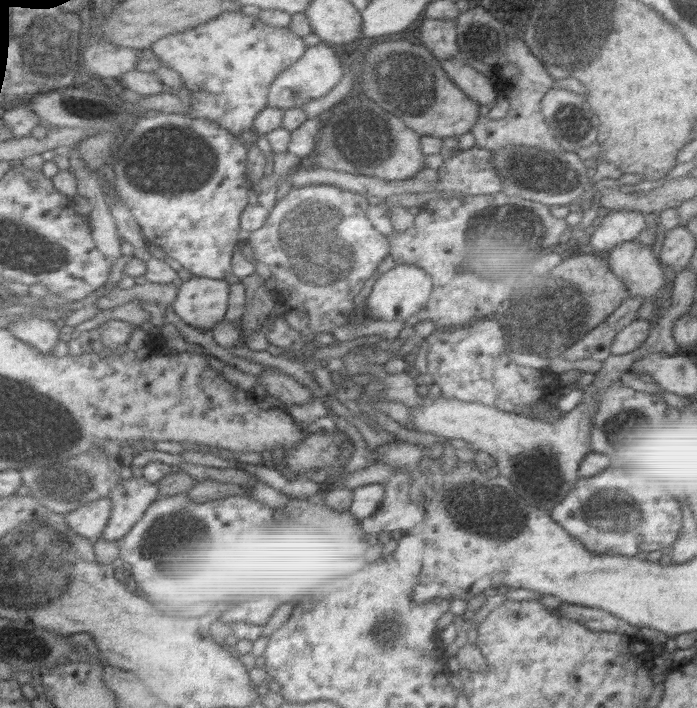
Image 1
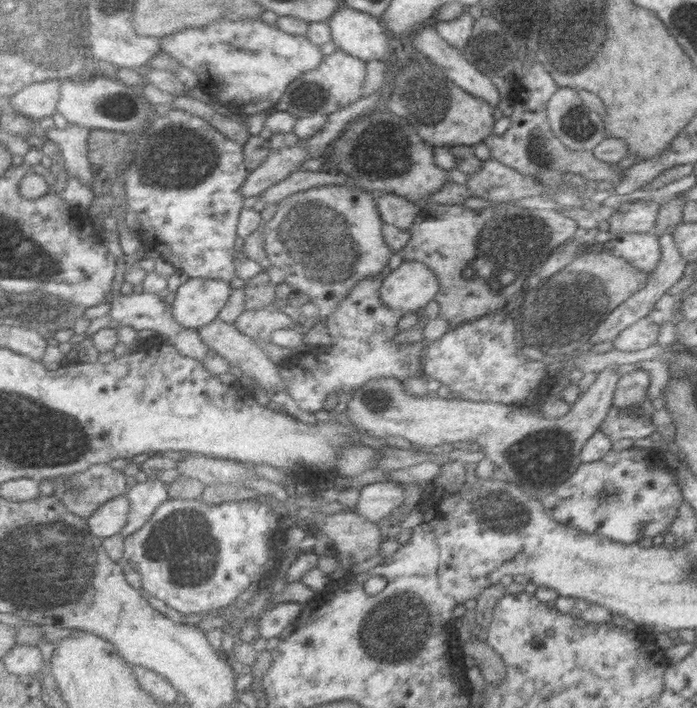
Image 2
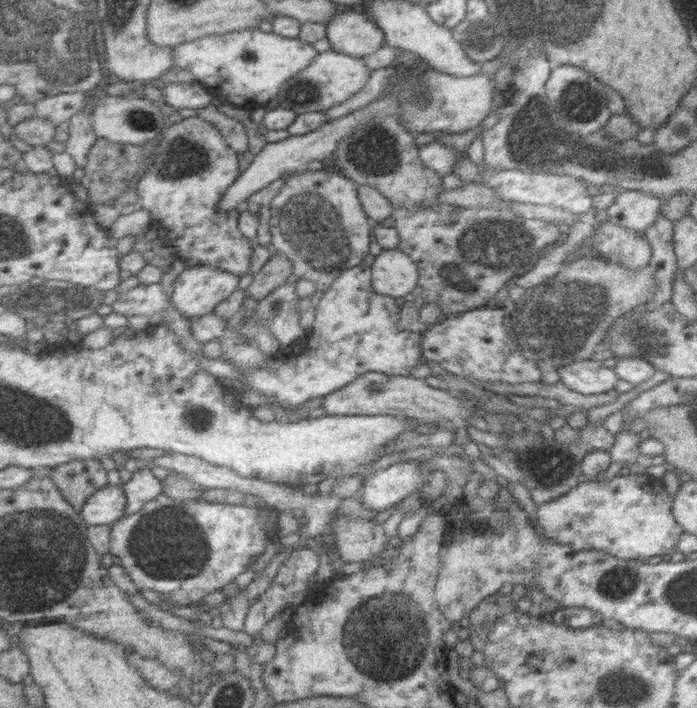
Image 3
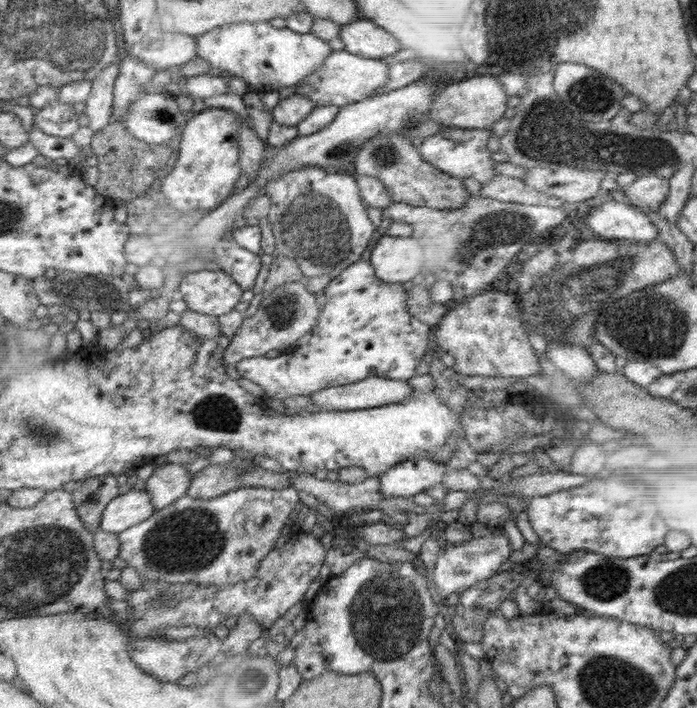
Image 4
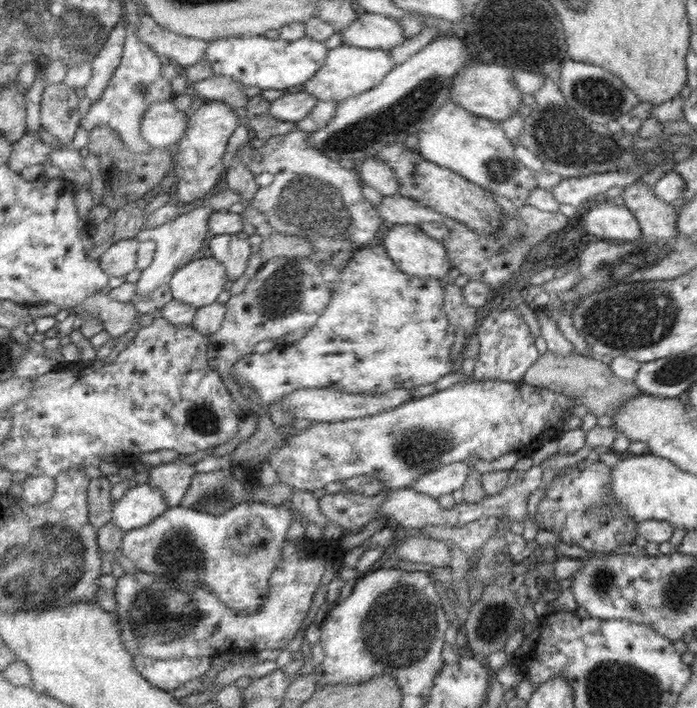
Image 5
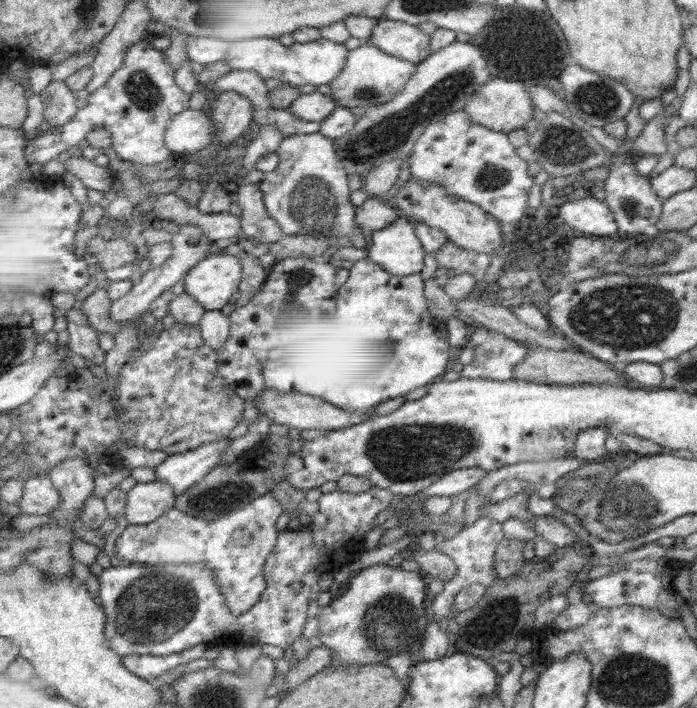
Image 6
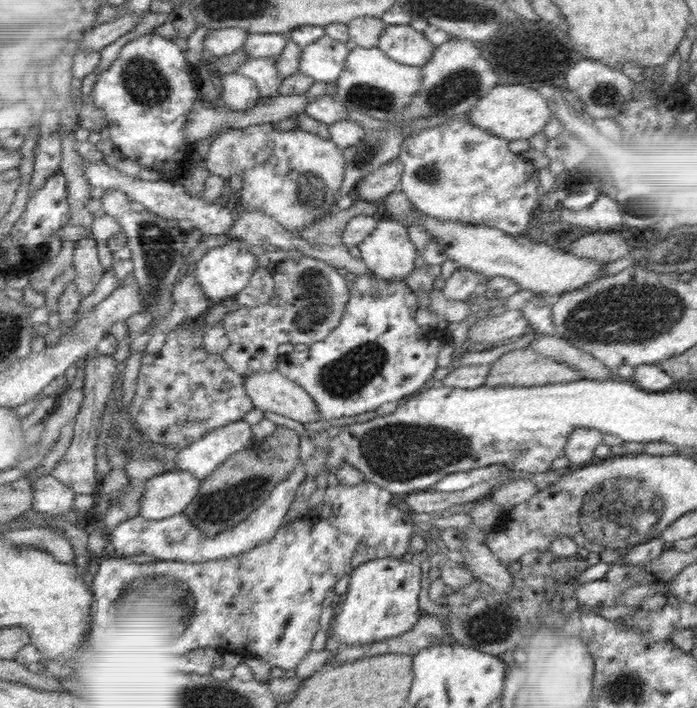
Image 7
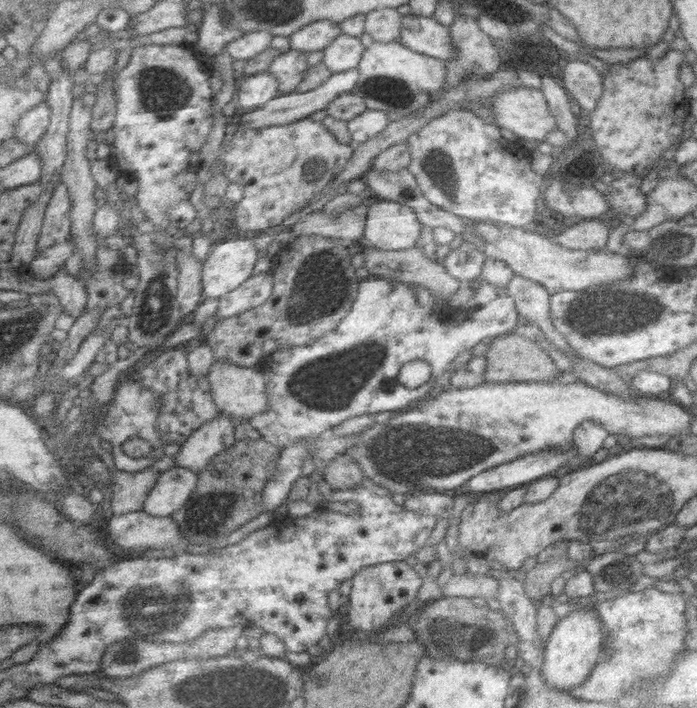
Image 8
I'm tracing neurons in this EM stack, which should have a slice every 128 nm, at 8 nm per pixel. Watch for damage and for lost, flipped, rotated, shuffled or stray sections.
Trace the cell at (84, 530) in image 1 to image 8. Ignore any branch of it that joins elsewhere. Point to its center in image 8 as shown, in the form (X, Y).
(175, 488)

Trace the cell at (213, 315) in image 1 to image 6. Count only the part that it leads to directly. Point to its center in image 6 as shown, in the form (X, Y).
(214, 281)

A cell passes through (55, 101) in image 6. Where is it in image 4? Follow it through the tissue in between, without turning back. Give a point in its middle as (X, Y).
(60, 120)

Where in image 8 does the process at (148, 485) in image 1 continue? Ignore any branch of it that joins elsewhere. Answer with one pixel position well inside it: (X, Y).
(197, 453)

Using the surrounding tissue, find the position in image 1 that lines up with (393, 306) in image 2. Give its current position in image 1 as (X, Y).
(392, 300)

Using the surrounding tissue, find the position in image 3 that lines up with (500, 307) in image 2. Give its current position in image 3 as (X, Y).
(482, 310)

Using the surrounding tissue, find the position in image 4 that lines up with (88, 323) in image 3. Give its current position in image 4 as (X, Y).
(103, 319)

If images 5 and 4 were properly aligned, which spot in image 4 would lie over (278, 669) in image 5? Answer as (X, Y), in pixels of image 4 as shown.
(280, 647)

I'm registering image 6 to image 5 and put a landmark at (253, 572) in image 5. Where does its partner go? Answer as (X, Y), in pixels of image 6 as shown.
(247, 564)

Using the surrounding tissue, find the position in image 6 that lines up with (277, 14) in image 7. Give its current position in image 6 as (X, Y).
(276, 19)

